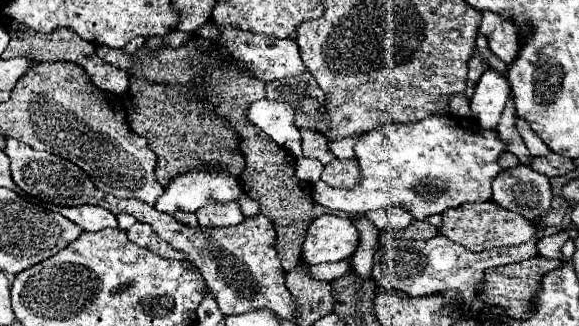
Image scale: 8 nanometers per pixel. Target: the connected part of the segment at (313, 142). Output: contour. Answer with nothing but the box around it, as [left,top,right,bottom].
[299,128,335,164]

